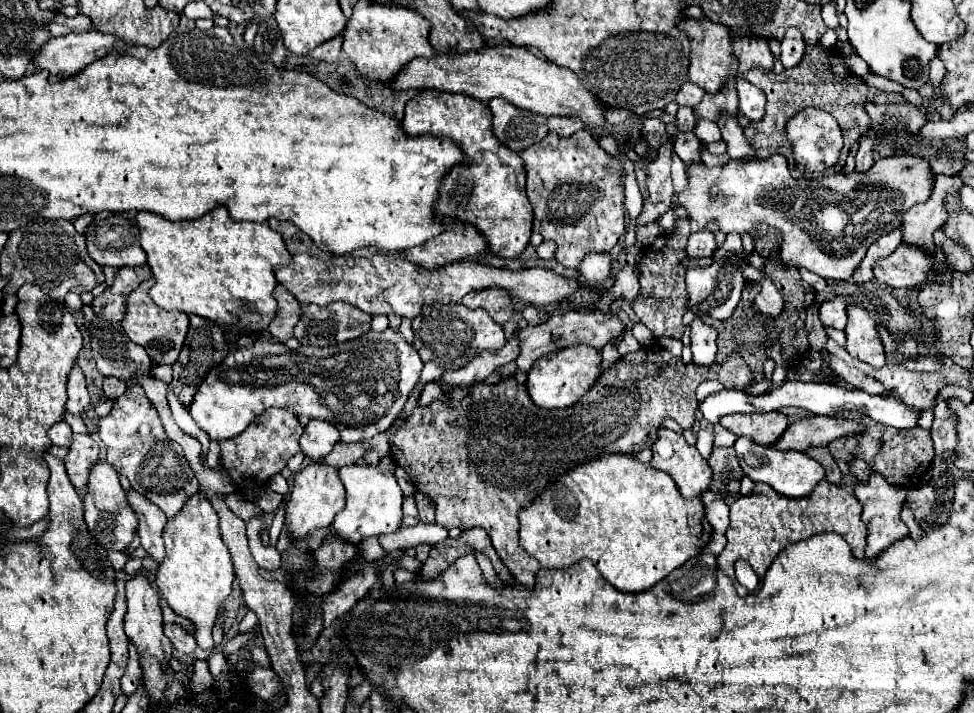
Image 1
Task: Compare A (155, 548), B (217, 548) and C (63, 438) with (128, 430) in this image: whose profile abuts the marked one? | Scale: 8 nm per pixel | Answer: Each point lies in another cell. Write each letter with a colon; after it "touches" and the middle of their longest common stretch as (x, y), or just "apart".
A: touches (151, 502)
B: touches (183, 505)
C: apart

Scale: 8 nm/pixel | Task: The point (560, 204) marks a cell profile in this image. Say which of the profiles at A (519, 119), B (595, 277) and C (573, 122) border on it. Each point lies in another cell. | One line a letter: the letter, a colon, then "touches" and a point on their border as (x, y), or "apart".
A: touches (535, 143)
B: touches (587, 255)
C: touches (564, 136)

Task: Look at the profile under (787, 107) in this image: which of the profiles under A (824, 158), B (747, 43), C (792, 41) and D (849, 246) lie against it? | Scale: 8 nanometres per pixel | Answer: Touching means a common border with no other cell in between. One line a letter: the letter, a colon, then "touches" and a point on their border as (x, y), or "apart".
A: touches (827, 114)
B: touches (756, 68)
C: touches (800, 60)
D: touches (772, 155)

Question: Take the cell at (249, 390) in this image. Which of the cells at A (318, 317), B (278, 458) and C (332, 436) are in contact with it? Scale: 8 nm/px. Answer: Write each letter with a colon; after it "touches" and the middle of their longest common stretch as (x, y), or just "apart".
A: touches (336, 342)
B: touches (258, 416)
C: touches (332, 423)

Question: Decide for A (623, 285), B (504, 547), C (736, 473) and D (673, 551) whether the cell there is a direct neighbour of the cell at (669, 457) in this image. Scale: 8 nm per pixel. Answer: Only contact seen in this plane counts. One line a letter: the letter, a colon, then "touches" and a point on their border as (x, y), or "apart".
A: apart
B: touches (656, 438)
C: touches (710, 468)
D: touches (674, 482)

